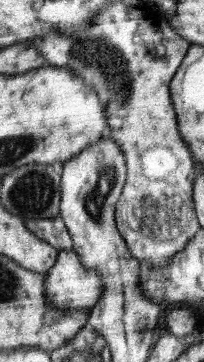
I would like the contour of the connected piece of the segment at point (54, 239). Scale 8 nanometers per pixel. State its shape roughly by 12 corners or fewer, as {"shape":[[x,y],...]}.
{"shape":[[61,217],[24,222],[58,250],[73,249],[73,239]]}

